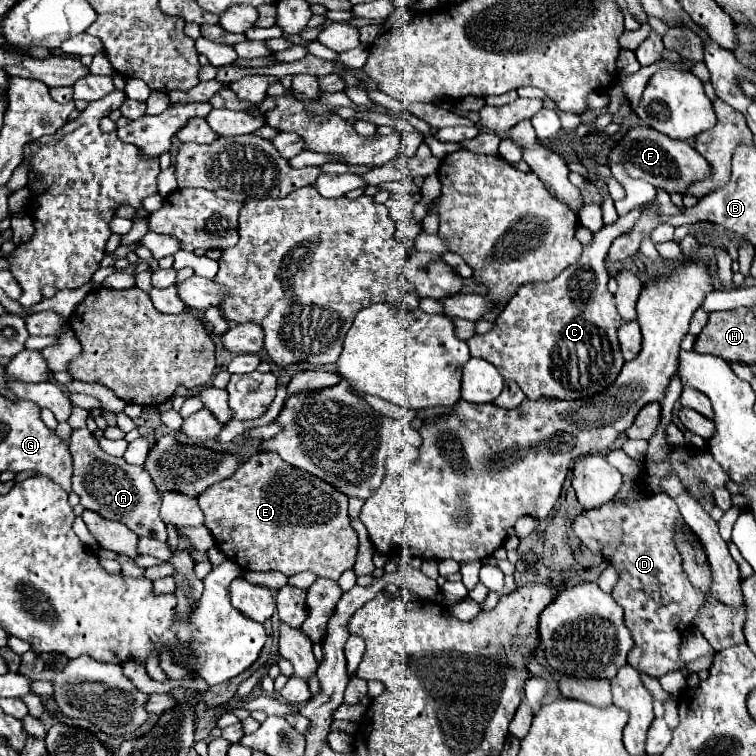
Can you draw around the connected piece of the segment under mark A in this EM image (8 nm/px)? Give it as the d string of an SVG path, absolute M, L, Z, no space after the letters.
M74 429L72 441L70 441L70 453L74 459L72 491L80 497L80 505L84 509L96 511L104 519L120 521L128 525L134 533L144 533L146 537L154 535L160 541L168 539L166 525L158 517L160 497L156 493L156 487L150 475L142 467L128 465L124 459L104 453L98 447L96 437L88 429Z

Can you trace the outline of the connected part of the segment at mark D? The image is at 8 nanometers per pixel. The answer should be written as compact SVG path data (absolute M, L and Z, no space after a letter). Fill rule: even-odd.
M666 493L630 501L610 501L600 509L582 511L572 519L574 535L592 553L608 557L610 565L620 573L612 597L624 609L626 627L634 639L628 665L656 679L684 667L680 659L680 635L692 627L704 603L704 591L698 591L690 583L676 549L674 537L682 523L684 519L674 499Z

